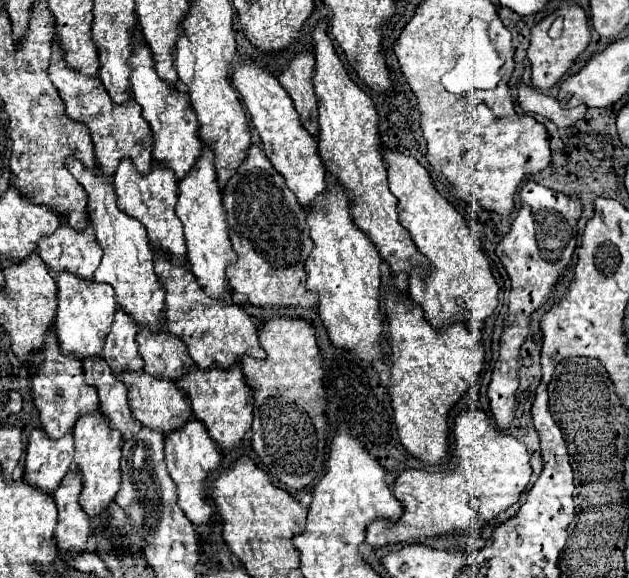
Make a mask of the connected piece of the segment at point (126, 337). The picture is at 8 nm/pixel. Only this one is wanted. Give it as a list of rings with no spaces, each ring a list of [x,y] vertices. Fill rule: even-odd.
[[[118,307],[102,351],[102,357],[116,373],[122,373],[124,369],[138,371],[144,367],[144,361],[138,355],[138,345],[134,341],[136,333],[138,323],[130,323],[130,315]]]

